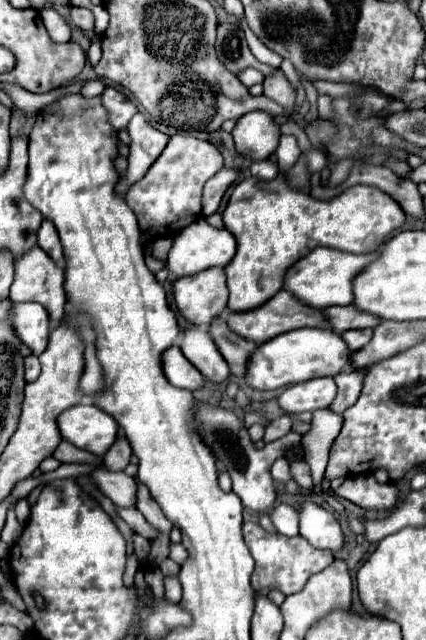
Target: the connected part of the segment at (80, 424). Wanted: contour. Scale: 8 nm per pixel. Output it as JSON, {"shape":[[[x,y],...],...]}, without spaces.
{"shape":[[[78,404],[58,416],[58,428],[64,440],[76,448],[104,456],[116,440],[116,420],[92,404]]]}

